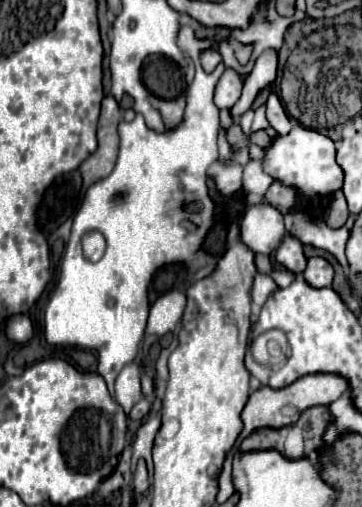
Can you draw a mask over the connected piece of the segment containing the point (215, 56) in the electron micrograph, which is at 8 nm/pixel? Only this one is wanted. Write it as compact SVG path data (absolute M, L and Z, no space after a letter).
M213 43L213 47L211 47L211 49L201 51L199 61L201 61L201 65L203 65L203 69L205 69L207 73L213 73L213 71L215 71L215 67L223 61L221 51L219 51L219 43Z

